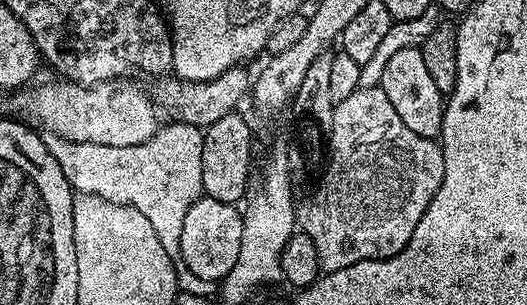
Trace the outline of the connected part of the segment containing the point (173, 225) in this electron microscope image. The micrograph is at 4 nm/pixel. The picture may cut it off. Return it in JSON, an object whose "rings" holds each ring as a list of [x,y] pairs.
{"rings":[[[173,120],[172,125],[165,124],[156,130],[149,141],[134,147],[102,147],[102,143],[78,143],[70,139],[44,137],[50,155],[62,167],[62,175],[72,184],[77,194],[85,193],[91,197],[101,197],[111,205],[129,205],[150,219],[150,227],[162,239],[162,243],[172,247],[182,235],[182,219],[186,219],[186,211],[203,194],[202,187],[202,139],[204,129],[199,125],[187,125],[185,121]]]}

